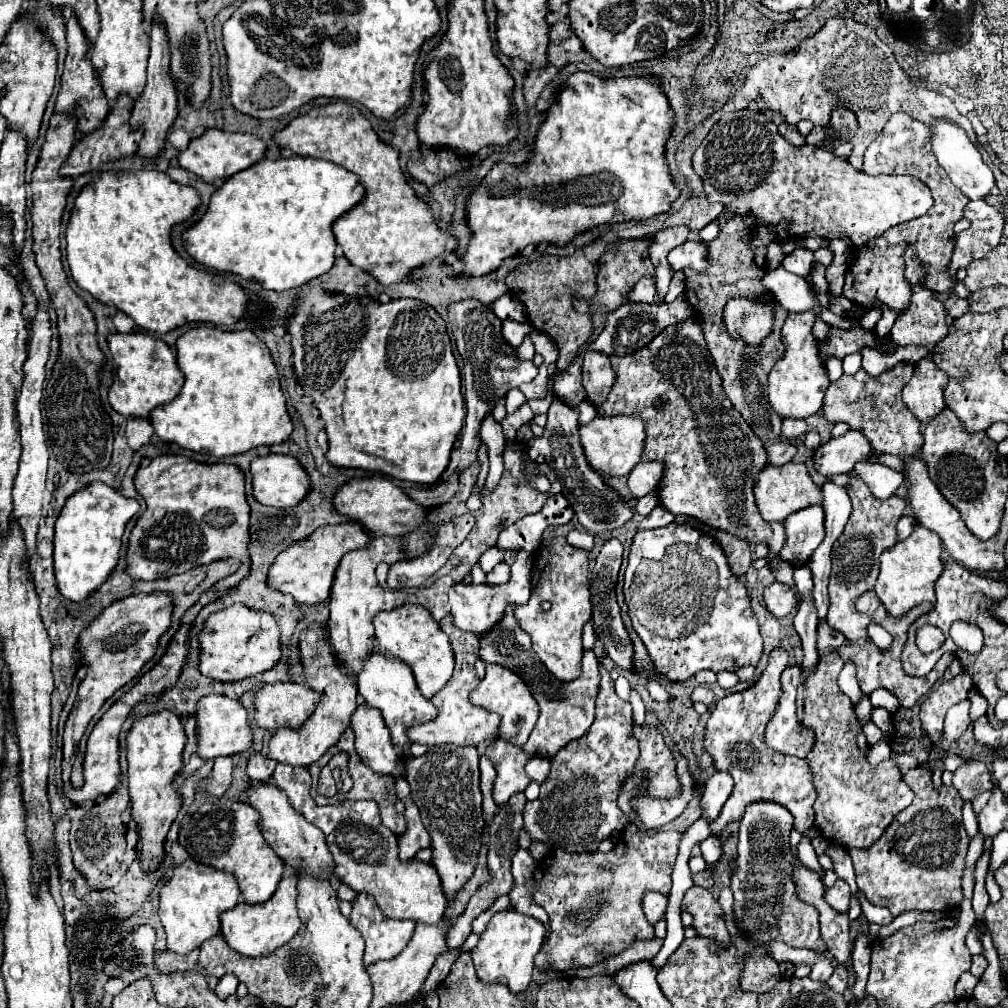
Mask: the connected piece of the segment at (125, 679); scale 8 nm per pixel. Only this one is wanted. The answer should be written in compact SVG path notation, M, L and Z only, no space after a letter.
M137 593L137 595L129 595L125 599L115 601L111 607L107 607L83 633L79 639L79 649L83 655L83 661L89 663L87 667L87 675L79 685L79 705L77 709L69 715L69 723L65 725L65 733L63 733L63 781L67 787L71 787L69 783L69 773L71 773L71 765L73 765L73 757L77 753L77 743L81 739L81 735L85 735L89 721L93 719L93 715L101 709L101 705L117 691L121 689L125 683L129 683L133 677L137 677L137 673L143 669L143 665L155 655L157 651L157 643L161 639L161 635L169 629L171 625L171 615L173 615L173 597L169 597L169 593Z

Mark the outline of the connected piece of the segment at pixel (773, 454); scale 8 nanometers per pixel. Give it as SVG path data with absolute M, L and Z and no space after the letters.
M779 439L771 445L767 445L767 455L769 455L769 463L773 465L785 465L789 463L797 453L797 445L791 439Z

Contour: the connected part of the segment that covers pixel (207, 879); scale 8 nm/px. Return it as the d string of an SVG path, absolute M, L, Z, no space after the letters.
M187 859L185 863L177 865L173 877L161 889L159 901L159 917L167 931L167 949L179 955L187 955L193 949L201 947L203 941L219 933L219 915L237 905L239 885L231 873L217 871L209 865L201 865Z

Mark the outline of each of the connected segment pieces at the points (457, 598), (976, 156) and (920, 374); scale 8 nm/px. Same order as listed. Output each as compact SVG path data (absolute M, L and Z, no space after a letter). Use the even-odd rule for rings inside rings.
M519 551L515 562L511 566L511 581L505 585L453 585L449 591L449 603L451 603L451 615L455 617L455 627L461 631L469 631L475 635L487 633L501 621L505 615L505 609L509 605L525 605L531 597L531 573L533 567L533 557L531 553ZM531 561L531 563L529 563Z
M945 119L931 123L931 129L933 129L933 151L937 153L937 161L947 171L953 185L959 187L969 199L985 199L995 187L995 177L991 167L983 161L977 147L969 141L967 133L955 123Z
M929 355L915 365L915 373L903 389L903 401L921 423L927 423L947 407L943 399L945 385L947 375L937 369Z

